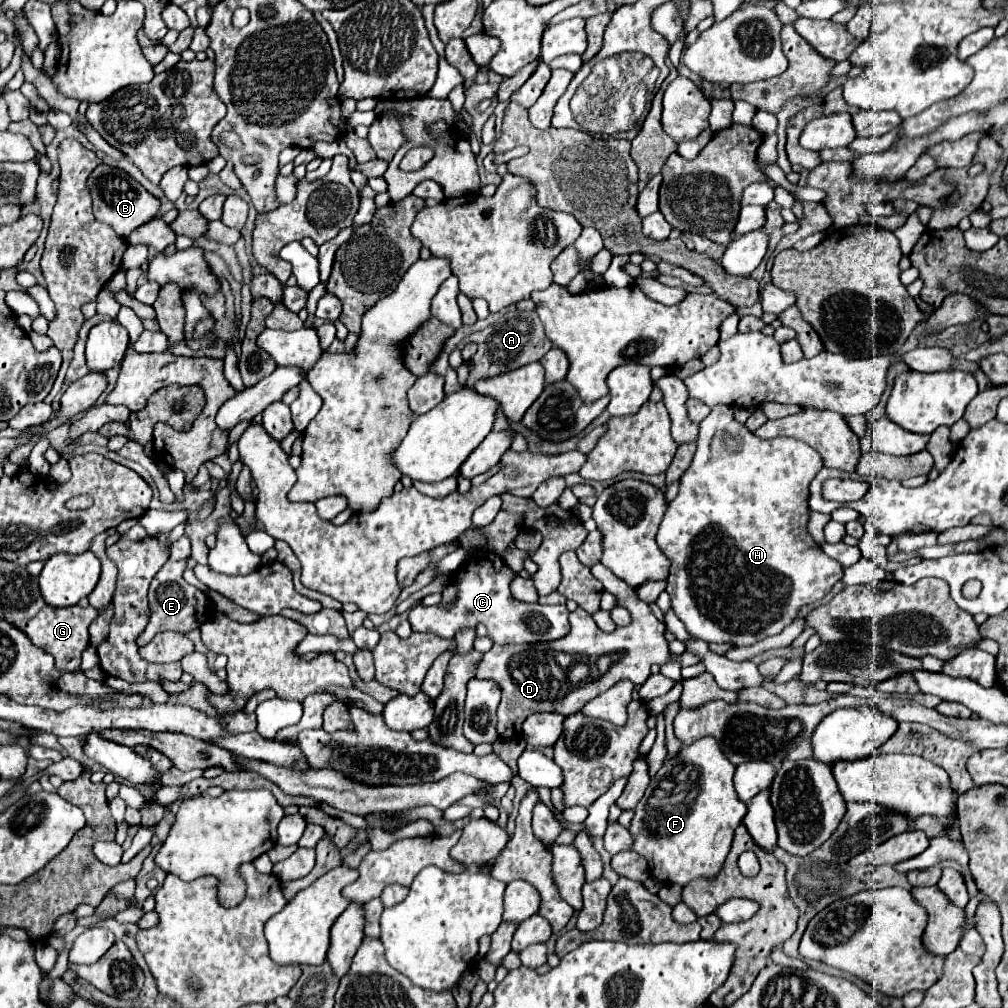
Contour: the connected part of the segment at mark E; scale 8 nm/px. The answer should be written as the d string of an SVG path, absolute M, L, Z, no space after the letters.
M183 559L183 561L167 561L165 567L151 581L151 587L149 587L151 617L149 617L149 623L147 623L145 631L137 639L139 647L143 647L147 641L151 641L153 635L159 633L159 631L175 629L175 631L181 631L181 633L189 633L189 631L201 627L201 623L207 623L211 617L215 617L217 611L215 611L211 599L203 591L199 591L197 587L189 585L183 579L185 567L187 567L187 559Z

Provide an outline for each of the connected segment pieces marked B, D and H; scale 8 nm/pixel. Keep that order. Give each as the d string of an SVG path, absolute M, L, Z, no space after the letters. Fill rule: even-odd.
M99 165L91 173L87 185L89 185L91 197L93 197L95 219L111 225L117 231L117 235L121 235L121 237L129 237L137 227L149 223L151 219L155 219L159 215L161 201L121 169L115 169L109 165Z
M601 563L591 567L605 591L612 593L617 605L631 611L631 625L615 627L615 631L601 631L589 613L575 609L569 615L570 632L557 641L535 643L535 645L493 645L481 659L477 667L479 679L493 679L503 691L501 705L497 709L497 733L503 739L517 739L523 735L523 721L533 713L559 713L573 715L581 707L595 699L599 693L607 691L621 679L629 679L635 685L643 685L651 675L651 665L663 665L669 659L669 649L665 641L665 625L657 621L649 605L637 599L635 591ZM565 655L569 659L567 667L561 667L557 657Z
M717 405L711 409L711 413L699 423L699 437L697 437L697 451L693 457L693 463L681 477L681 487L677 497L669 503L665 517L657 531L657 545L659 549L671 559L671 571L667 577L665 591L671 597L671 609L675 609L675 615L683 621L685 629L695 635L697 639L703 639L707 643L731 643L735 647L753 645L757 641L763 641L765 637L777 635L787 627L799 613L803 605L811 605L819 599L823 599L831 587L843 577L843 567L823 553L823 549L813 541L813 537L807 531L809 521L809 483L823 467L821 455L807 443L791 439L791 437L777 437L777 439L759 439L755 437L745 425L737 423L733 419L733 409L727 405Z

